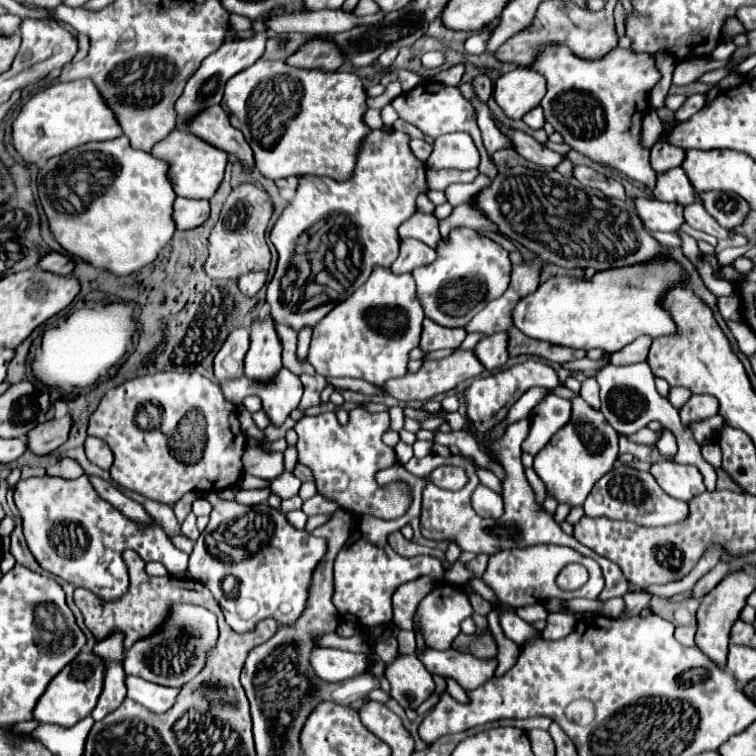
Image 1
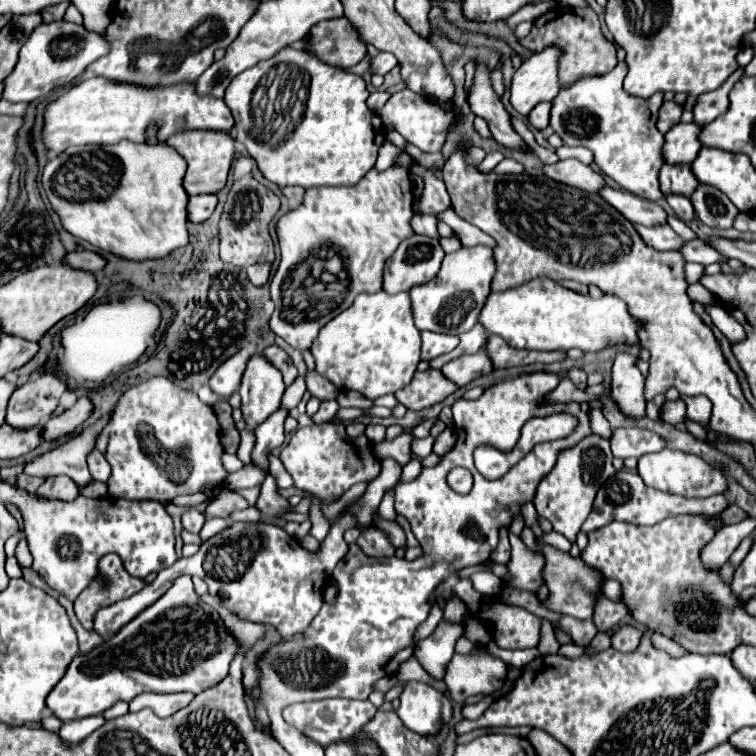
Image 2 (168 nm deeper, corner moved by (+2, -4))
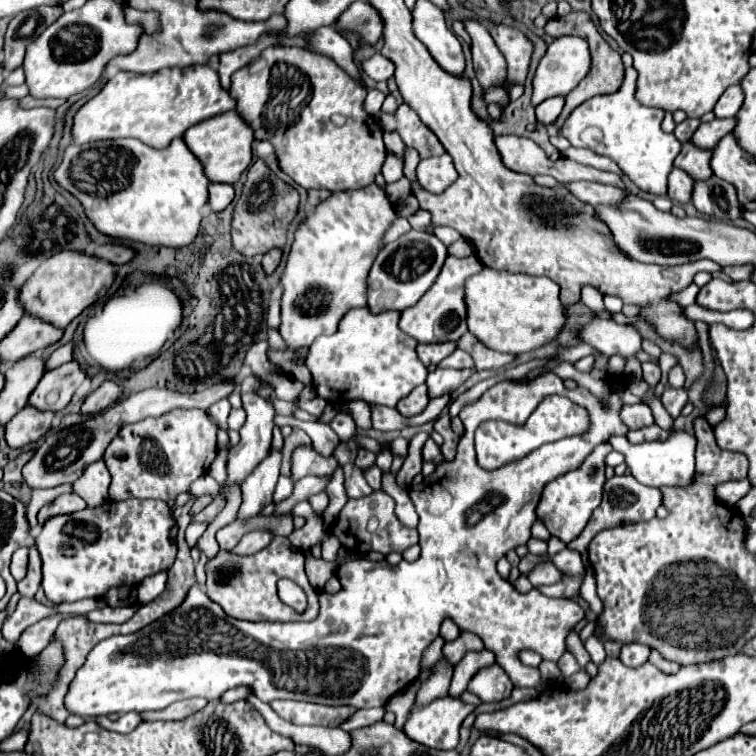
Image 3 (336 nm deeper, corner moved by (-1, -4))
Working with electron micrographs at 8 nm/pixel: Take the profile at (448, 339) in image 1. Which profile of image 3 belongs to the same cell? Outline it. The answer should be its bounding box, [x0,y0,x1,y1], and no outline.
[417,342,457,366]

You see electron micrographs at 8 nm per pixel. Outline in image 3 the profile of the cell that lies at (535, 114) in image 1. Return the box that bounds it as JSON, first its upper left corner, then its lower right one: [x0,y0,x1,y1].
[535,96,565,124]

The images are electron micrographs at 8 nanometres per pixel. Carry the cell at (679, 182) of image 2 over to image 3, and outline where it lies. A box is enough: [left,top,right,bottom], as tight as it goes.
[675,142,713,180]

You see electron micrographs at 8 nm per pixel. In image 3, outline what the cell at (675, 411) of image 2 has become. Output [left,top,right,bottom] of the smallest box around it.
[661,388,687,418]

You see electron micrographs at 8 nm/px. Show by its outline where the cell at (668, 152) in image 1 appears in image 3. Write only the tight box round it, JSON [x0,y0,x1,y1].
[689,118,735,148]

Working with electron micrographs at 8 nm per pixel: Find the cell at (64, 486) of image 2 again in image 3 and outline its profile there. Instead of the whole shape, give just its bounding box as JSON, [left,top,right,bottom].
[39,494,87,524]

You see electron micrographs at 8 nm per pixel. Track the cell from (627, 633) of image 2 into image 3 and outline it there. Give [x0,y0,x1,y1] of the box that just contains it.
[619,644,649,668]

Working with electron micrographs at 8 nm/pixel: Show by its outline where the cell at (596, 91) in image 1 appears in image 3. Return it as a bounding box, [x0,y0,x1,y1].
[561,66,681,196]

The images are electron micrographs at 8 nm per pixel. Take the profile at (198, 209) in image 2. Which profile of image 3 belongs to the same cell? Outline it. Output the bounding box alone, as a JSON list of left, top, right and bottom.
[209,184,233,212]

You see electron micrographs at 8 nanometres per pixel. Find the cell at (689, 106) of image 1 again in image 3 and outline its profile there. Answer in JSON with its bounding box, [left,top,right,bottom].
[713,86,743,118]

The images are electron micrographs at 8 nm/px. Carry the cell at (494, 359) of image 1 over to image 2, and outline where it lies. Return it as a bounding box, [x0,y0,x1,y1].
[440,352,494,386]

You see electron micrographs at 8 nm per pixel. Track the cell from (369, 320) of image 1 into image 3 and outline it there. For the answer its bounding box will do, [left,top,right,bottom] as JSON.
[307,308,427,408]

